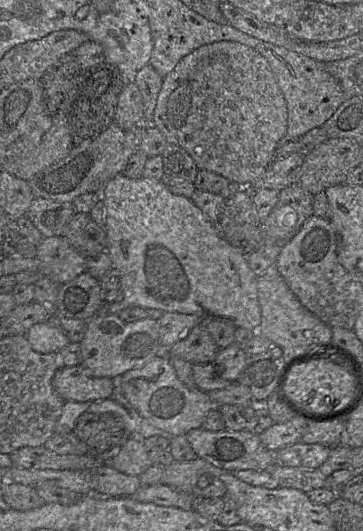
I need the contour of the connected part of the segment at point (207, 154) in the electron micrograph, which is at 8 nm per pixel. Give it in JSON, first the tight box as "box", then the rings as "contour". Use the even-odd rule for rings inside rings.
{"box":[151,41,288,187],"contour":[[[220,41],[203,45],[184,56],[175,68],[163,78],[151,124],[162,132],[169,144],[178,145],[184,149],[193,158],[199,170],[214,172],[238,186],[248,187],[264,174],[268,166],[277,157],[279,142],[288,135],[288,107],[268,61],[258,51],[239,42]]]}

